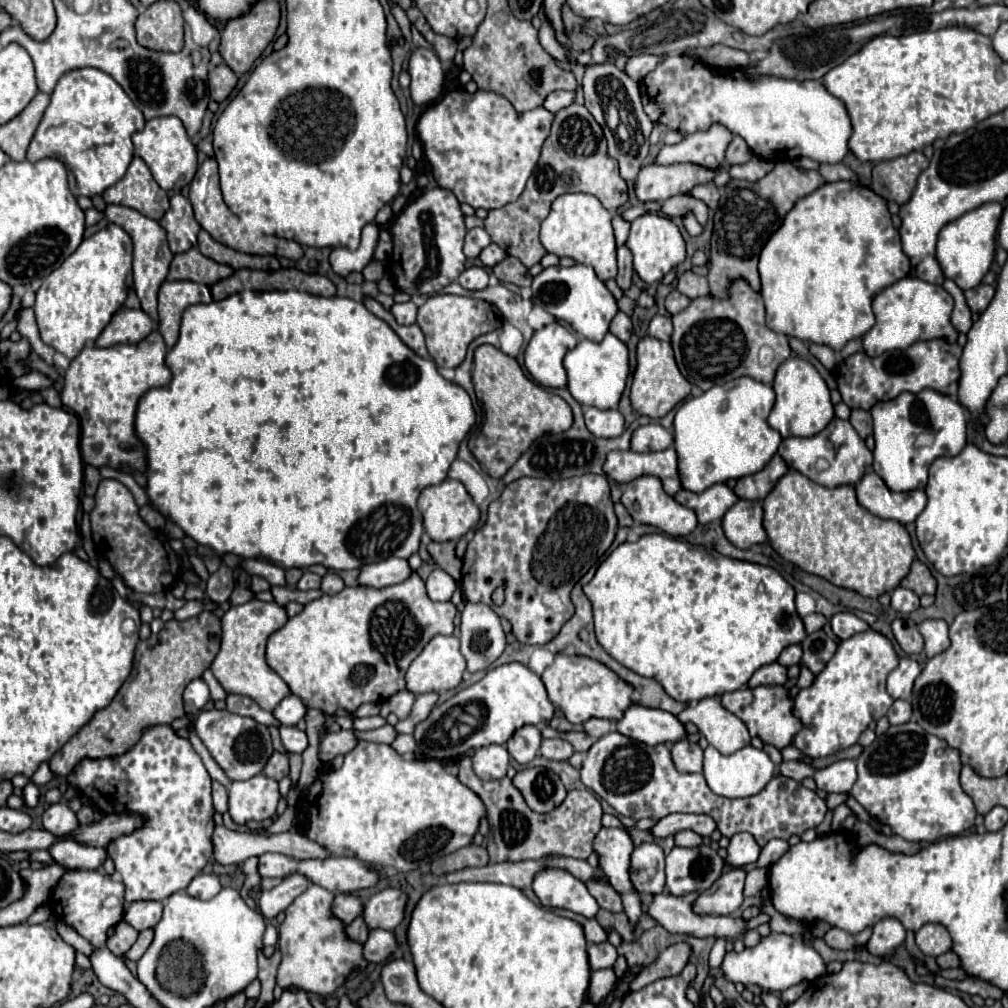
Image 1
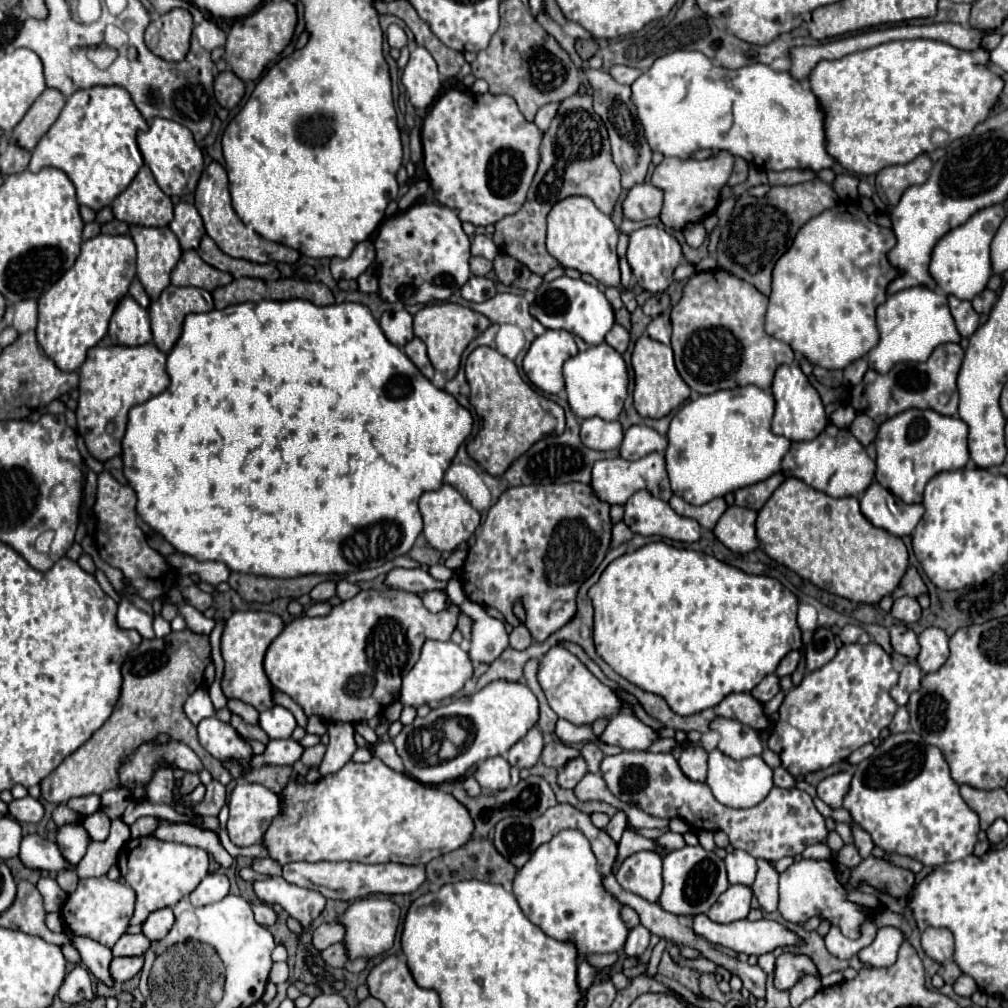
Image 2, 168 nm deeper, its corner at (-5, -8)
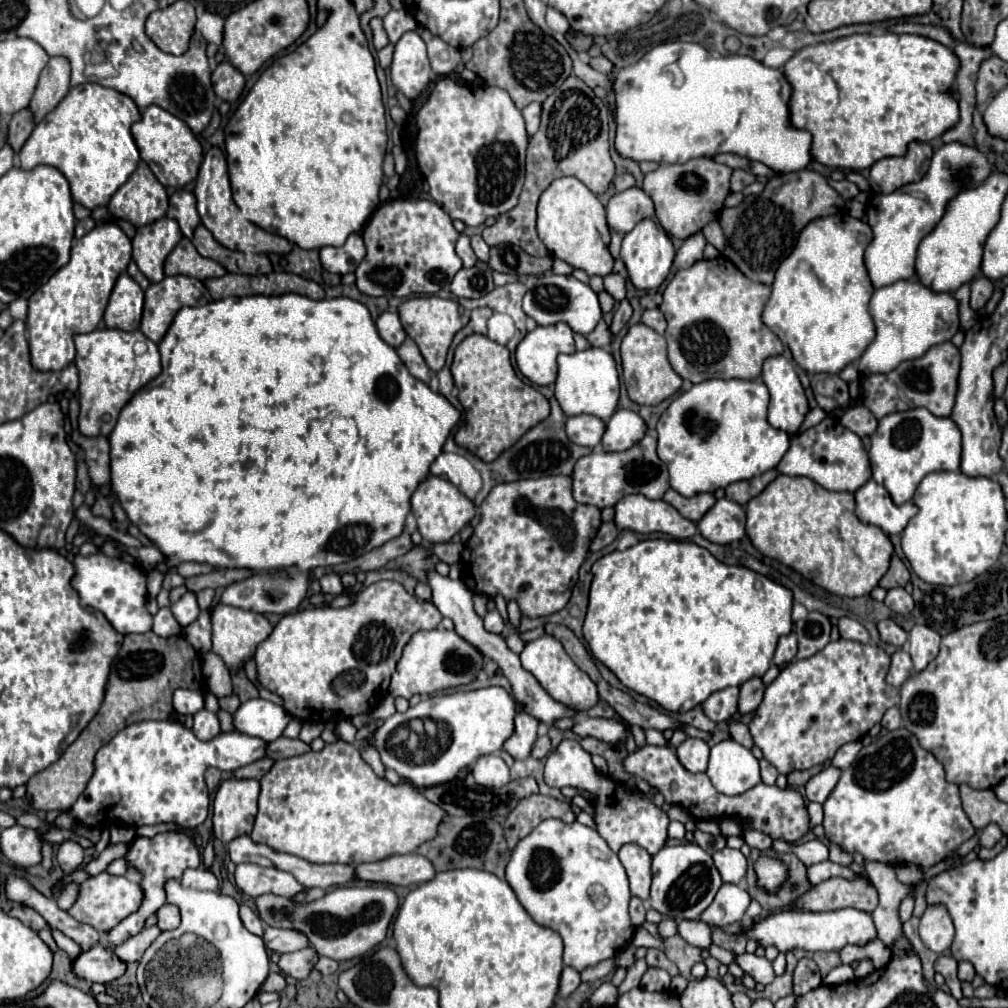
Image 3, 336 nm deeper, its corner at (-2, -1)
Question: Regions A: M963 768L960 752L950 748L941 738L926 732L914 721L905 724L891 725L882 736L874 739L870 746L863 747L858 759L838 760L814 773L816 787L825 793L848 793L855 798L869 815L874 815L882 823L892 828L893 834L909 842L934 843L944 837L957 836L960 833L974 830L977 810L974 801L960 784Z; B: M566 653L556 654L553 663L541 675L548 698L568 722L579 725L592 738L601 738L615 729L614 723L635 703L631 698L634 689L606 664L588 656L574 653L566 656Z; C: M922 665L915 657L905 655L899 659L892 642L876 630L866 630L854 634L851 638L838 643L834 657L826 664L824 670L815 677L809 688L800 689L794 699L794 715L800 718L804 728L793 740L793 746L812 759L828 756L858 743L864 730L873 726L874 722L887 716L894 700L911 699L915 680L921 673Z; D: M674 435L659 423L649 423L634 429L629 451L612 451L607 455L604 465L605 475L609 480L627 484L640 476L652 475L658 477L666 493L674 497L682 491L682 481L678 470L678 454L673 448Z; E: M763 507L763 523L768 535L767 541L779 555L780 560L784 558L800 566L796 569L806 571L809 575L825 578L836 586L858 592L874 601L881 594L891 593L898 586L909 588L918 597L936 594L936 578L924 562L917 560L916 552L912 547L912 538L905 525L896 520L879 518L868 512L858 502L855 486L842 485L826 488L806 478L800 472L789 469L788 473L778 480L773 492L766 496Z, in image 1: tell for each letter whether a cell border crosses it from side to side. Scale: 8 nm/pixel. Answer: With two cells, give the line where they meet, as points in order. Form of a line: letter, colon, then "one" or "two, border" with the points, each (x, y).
A: two, border (855, 760), (857, 777), (849, 792)
B: two, border (613, 723), (602, 717), (590, 717), (580, 726)
C: two, border (899, 659), (897, 666), (886, 677), (885, 682), (887, 693), (894, 699)
D: two, border (672, 446), (670, 445), (658, 451), (639, 452), (629, 450)
E: two, border (916, 558), (911, 563), (909, 571), (901, 580), (901, 585)

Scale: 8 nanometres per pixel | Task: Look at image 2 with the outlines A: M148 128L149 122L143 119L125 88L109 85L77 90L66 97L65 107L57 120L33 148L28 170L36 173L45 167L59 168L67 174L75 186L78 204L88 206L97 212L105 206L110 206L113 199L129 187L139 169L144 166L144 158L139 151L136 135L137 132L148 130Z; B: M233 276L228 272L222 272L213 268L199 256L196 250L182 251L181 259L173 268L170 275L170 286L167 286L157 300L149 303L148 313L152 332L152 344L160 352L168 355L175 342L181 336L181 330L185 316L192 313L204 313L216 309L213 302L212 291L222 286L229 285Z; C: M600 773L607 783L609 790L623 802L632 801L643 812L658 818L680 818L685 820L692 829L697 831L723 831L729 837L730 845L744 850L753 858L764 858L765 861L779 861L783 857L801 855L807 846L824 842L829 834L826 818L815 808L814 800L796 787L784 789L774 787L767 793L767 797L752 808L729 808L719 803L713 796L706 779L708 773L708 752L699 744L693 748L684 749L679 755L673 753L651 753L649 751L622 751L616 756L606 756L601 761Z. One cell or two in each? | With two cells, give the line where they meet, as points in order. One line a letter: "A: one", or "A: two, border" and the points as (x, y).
A: one
B: two, border (170, 285), (184, 286), (188, 284), (202, 287), (211, 293)
C: two, border (677, 756), (678, 766), (688, 777), (705, 782)

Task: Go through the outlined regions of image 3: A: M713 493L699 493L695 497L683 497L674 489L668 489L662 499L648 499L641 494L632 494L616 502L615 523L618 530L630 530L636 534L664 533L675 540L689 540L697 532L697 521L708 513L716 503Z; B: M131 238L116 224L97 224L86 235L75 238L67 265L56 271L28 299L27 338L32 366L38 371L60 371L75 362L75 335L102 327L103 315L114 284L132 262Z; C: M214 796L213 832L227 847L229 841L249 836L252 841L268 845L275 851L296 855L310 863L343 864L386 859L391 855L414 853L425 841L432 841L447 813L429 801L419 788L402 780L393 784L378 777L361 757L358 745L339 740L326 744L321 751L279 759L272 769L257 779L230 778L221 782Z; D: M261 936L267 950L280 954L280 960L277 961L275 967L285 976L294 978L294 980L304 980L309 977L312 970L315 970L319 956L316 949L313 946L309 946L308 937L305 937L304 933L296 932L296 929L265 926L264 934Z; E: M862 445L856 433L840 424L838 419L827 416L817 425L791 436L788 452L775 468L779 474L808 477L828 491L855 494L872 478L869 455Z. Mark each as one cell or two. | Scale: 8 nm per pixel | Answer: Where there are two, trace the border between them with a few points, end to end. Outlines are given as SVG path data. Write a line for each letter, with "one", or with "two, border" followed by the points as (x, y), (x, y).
A: two, border (662, 499), (671, 504), (683, 516), (696, 522)
B: one
C: two, border (259, 780), (260, 792), (257, 800), (257, 810), (249, 835)
D: two, border (309, 946), (291, 952), (284, 952), (280, 956)
E: one

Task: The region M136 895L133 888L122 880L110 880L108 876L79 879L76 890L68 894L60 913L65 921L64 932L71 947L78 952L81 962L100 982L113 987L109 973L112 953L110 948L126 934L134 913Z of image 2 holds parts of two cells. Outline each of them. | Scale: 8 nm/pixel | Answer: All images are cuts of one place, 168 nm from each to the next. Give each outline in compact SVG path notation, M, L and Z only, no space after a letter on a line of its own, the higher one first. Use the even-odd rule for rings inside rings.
M98 876L79 879L76 890L68 894L60 913L66 928L80 936L91 937L110 949L120 936L126 934L135 904L136 895L129 884L122 880L110 880L108 876Z
M66 927L64 932L71 943L71 947L78 952L81 959L80 964L84 965L98 981L105 983L108 987L113 987L114 982L109 973L109 964L112 959L109 947L92 940L91 937L80 936Z

